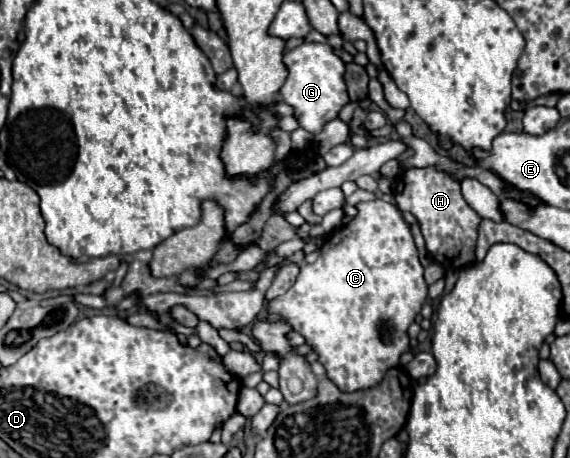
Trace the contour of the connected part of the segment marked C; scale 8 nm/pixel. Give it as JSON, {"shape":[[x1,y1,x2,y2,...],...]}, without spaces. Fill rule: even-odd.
{"shape":[[369,200,369,202,359,202,355,204,355,210,357,214,353,216,353,220,349,220,347,224,343,224,339,230,335,230,323,244,321,248,321,254,317,258,315,264,301,264,301,272,295,280,295,284,291,286,289,292,285,292,283,296,267,302,267,316,273,320,273,318,285,318,295,332,303,334,307,338,307,344,311,344,315,348,315,352,319,354,319,360,321,364,325,366,327,370,327,376,345,392,353,392,353,390,359,390,359,388,371,388,375,386,377,382,381,382,383,374,391,368,391,366,399,366,399,358,403,352,407,352,409,348,409,336,407,336,407,328,409,324,415,320,415,316,421,312,421,306,423,302,427,300,427,282,423,278,423,266,419,262,419,250,415,246,415,238,411,234,411,228,409,224,403,220,403,212,399,210,399,206,391,204,391,202,385,202,385,200]]}

